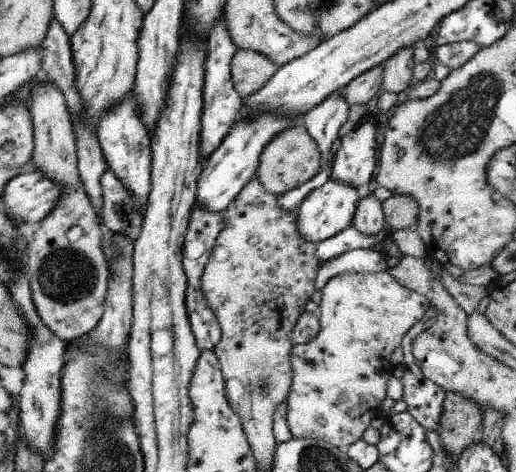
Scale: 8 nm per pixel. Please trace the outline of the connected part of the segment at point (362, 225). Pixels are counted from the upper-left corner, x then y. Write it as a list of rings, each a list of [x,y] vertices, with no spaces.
[[[373,190],[361,198],[357,205],[357,213],[354,215],[352,226],[356,227],[364,235],[375,235],[381,231],[385,224],[384,201],[377,199]]]

